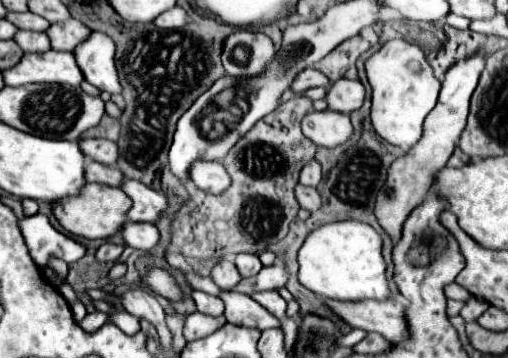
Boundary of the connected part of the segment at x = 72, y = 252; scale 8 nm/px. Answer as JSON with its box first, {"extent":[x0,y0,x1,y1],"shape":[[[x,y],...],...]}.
{"extent":[20,213,86,267],"shape":[[[42,213],[24,217],[20,221],[20,229],[24,233],[30,255],[34,257],[38,267],[50,267],[52,257],[58,257],[64,263],[74,263],[86,253],[86,249],[80,243],[56,231],[50,219]]]}

